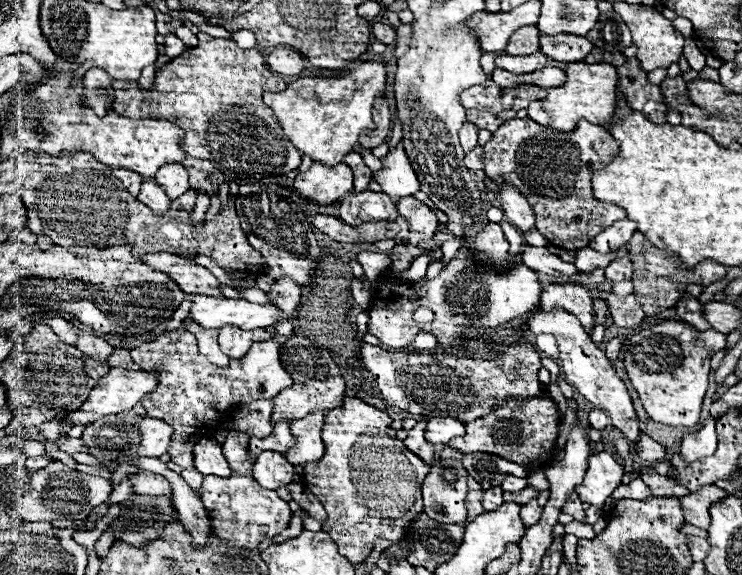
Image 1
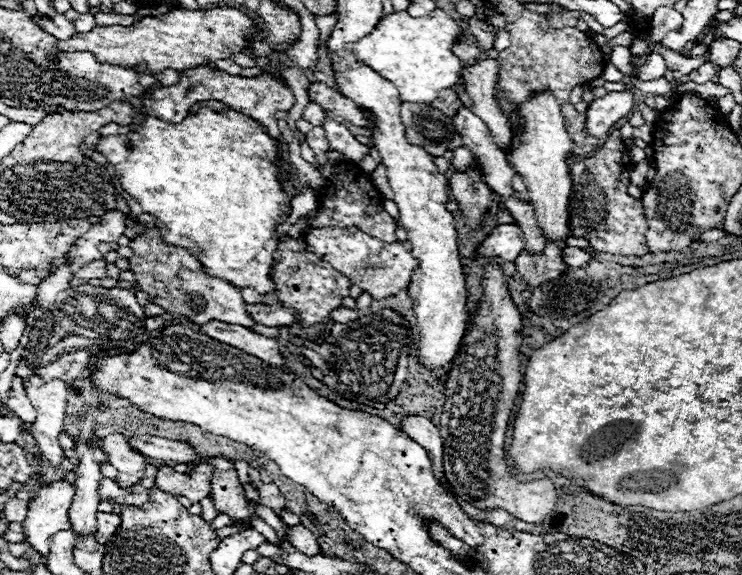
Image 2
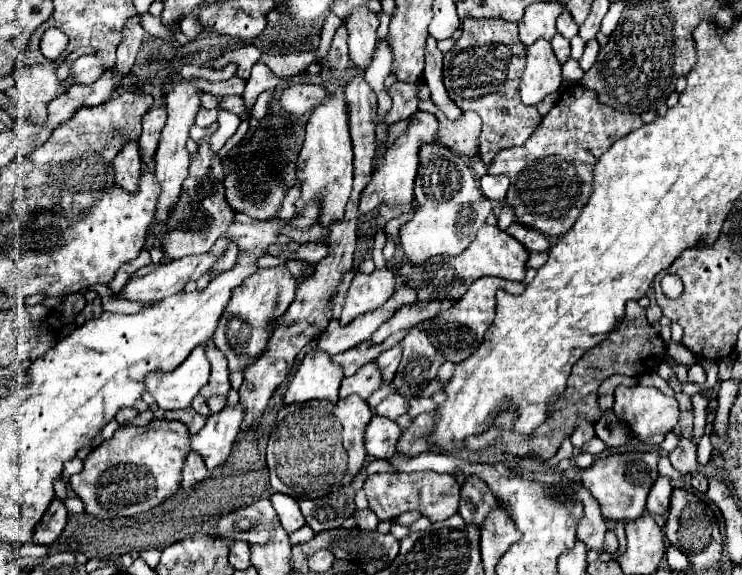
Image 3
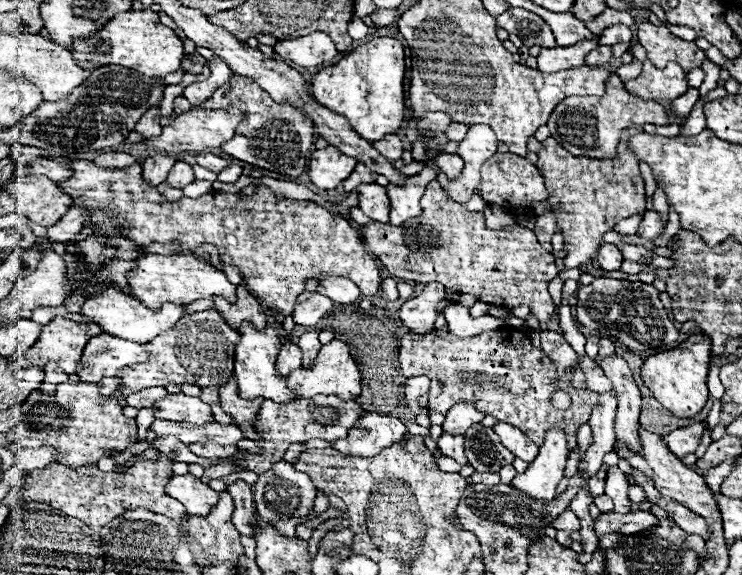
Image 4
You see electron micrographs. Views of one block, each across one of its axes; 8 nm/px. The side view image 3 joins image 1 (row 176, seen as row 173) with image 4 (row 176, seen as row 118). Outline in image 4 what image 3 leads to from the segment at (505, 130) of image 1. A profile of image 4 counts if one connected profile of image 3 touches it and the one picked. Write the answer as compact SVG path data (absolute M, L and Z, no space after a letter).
M640 126L626 128L620 134L616 156L604 160L580 160L580 156L572 156L552 136L542 140L536 166L544 176L550 202L532 204L532 212L536 216L550 210L556 212L556 232L562 232L566 238L566 268L580 268L582 264L590 262L596 242L602 240L602 236L612 230L616 222L646 211L644 178L640 176L634 154L628 150L628 140L640 132L644 132Z

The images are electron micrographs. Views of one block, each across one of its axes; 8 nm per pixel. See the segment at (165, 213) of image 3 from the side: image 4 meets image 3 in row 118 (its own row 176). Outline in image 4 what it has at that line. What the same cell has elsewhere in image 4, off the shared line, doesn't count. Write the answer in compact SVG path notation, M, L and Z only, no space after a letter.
M176 162L174 166L172 166L172 170L168 172L168 178L166 178L166 182L170 184L170 186L174 186L174 188L184 188L184 186L188 186L190 182L194 182L196 178L194 178L194 170L192 170L192 166L190 164L186 164L186 162Z

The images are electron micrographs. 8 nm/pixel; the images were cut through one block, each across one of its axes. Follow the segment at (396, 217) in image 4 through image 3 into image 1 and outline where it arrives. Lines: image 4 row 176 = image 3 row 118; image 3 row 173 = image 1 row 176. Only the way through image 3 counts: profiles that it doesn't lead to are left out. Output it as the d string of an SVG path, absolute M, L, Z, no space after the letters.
M402 142L382 158L382 170L374 174L374 180L382 186L382 192L396 204L404 196L414 196L420 190L420 182L410 166L410 160L402 148Z

